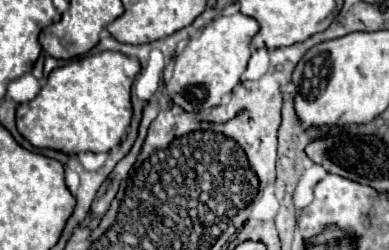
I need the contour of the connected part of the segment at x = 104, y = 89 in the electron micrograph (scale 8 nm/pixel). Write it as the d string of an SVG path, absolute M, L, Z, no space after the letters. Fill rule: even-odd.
M110 50L54 68L40 94L28 104L18 106L18 132L36 148L52 148L66 154L108 152L120 142L130 124L130 88L138 72L140 62L136 58Z

